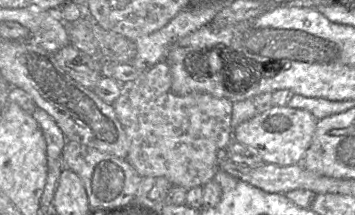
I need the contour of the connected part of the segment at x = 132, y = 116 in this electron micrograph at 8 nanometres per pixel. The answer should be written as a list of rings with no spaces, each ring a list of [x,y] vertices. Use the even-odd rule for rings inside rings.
[[[166,61],[141,72],[135,81],[121,85],[122,93],[112,105],[129,139],[126,160],[136,172],[142,178],[165,177],[174,186],[187,190],[213,180],[219,171],[218,151],[233,141],[233,103],[208,93],[174,94]]]

